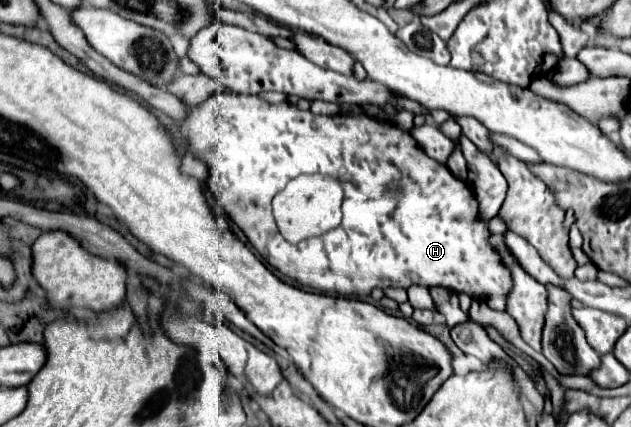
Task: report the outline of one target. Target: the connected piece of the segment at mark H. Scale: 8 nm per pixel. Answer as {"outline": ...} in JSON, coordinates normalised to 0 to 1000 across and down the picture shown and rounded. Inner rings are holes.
{"outline":[[[345,215],[336,230],[330,230],[323,244],[314,248],[301,248],[298,272],[288,286],[279,286],[282,295],[288,295],[288,323],[295,337],[295,351],[317,365],[320,375],[330,379],[333,389],[333,417],[330,417],[330,436],[336,445],[336,454],[342,459],[342,468],[355,482],[358,501],[387,539],[387,548],[393,553],[396,571],[418,600],[422,614],[428,614],[431,623],[437,623],[447,642],[453,642],[456,651],[469,651],[474,670],[487,681],[513,684],[513,689],[583,689],[590,674],[612,674],[612,670],[637,670],[647,674],[650,665],[669,665],[669,670],[704,670],[713,674],[719,684],[739,684],[748,698],[761,698],[767,703],[777,721],[783,726],[799,726],[802,712],[802,689],[811,674],[811,656],[808,656],[808,637],[805,628],[792,614],[792,600],[773,576],[773,529],[770,515],[758,520],[758,473],[748,454],[748,445],[739,436],[739,426],[726,422],[710,393],[707,384],[697,384],[685,370],[678,370],[659,337],[656,323],[647,309],[637,309],[634,300],[628,300],[618,286],[599,286],[593,276],[583,276],[580,267],[574,272],[548,272],[548,267],[532,267],[532,272],[498,272],[488,258],[479,262],[469,248],[447,239],[447,244],[422,244],[418,234],[406,230],[406,225],[384,225],[384,220],[358,220],[358,215]],[[494,407],[507,407],[507,412],[528,415],[539,422],[542,440],[545,440],[545,478],[542,478],[542,496],[545,496],[545,520],[548,534],[542,534],[542,525],[536,534],[529,534],[526,543],[517,543],[517,553],[501,553],[501,557],[488,557],[479,562],[475,571],[460,571],[450,562],[450,553],[444,553],[434,506],[431,506],[431,464],[463,422],[472,412],[494,412]]]}

